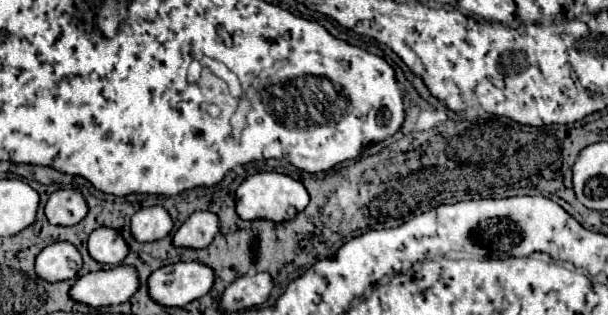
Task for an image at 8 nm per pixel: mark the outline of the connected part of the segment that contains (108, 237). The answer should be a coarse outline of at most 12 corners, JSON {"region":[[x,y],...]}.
{"region":[[97,228],[89,254],[101,264],[121,264],[129,246],[121,232]]}

